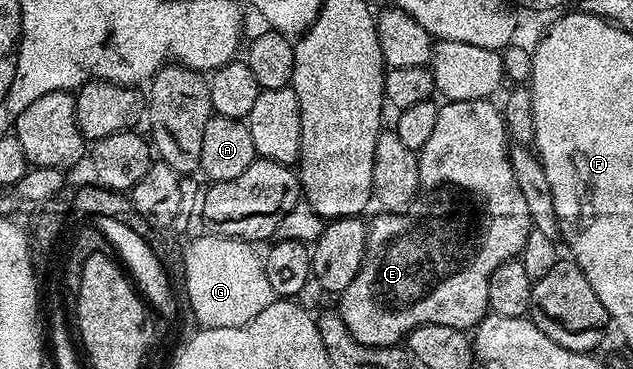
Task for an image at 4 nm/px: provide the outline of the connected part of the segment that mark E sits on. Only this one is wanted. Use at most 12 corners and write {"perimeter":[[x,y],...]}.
{"perimeter":[[440,104],[339,293],[371,348],[475,329],[533,226],[504,113]]}

